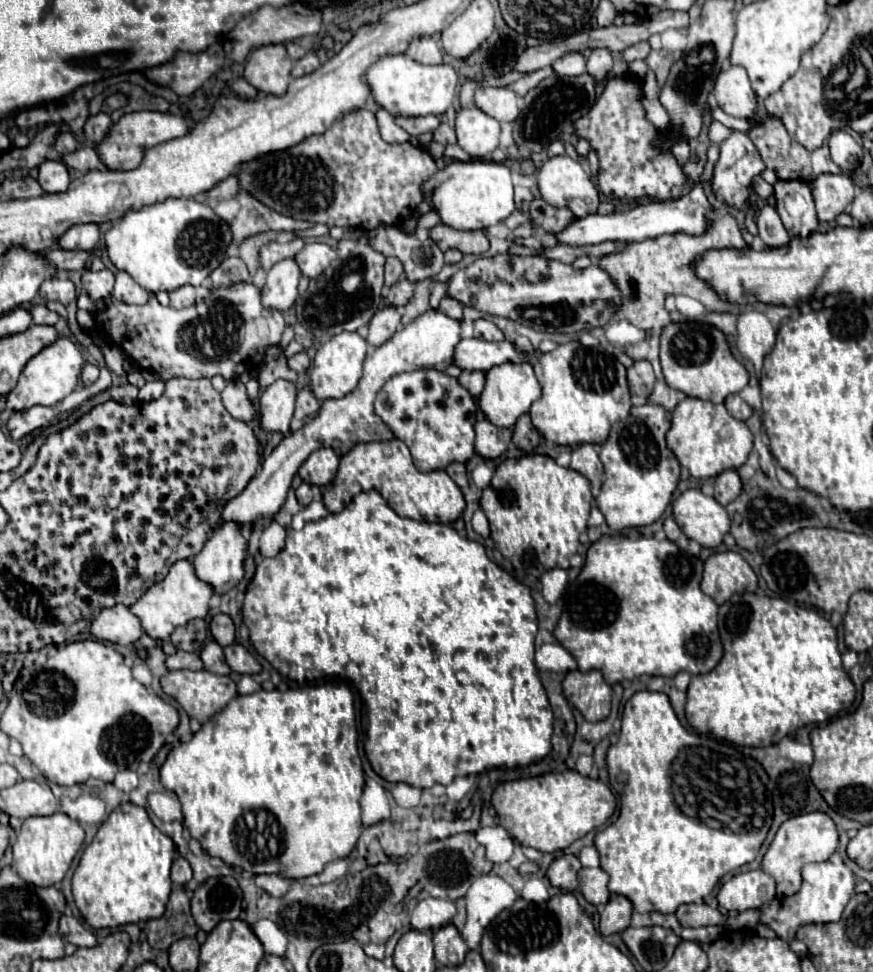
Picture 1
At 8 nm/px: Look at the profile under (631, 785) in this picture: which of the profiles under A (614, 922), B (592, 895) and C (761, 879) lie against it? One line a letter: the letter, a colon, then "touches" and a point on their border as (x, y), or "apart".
A: touches (626, 898)
B: touches (608, 879)
C: touches (719, 884)

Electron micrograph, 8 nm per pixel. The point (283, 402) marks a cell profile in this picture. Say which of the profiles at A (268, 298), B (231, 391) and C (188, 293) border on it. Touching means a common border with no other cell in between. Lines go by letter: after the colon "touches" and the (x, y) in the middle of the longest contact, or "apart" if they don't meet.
A: apart
B: touches (257, 410)
C: apart

